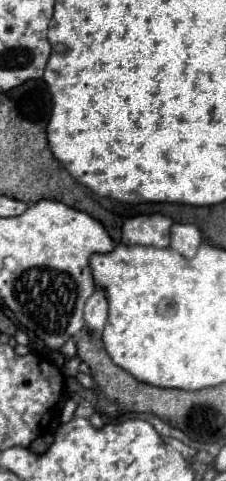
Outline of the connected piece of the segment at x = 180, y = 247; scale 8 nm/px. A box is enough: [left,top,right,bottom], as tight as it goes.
[171,223,201,259]

